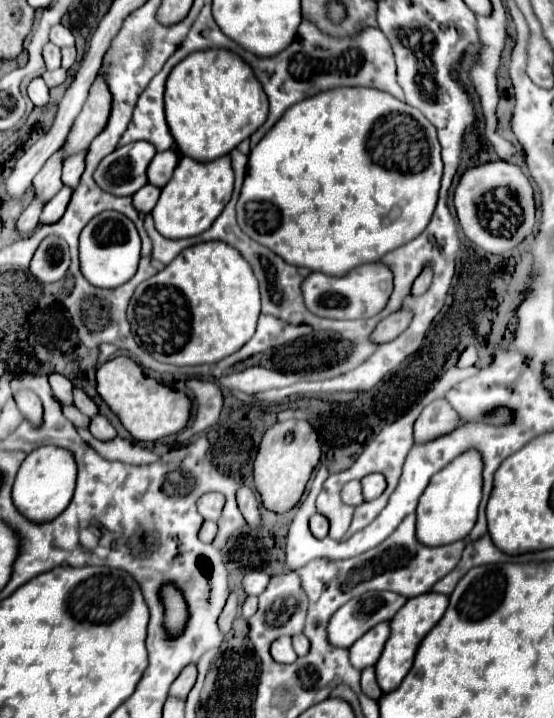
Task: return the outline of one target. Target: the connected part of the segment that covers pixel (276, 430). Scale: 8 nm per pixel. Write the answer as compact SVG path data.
M286 420L274 424L262 438L254 460L254 484L260 492L262 506L276 514L294 508L304 494L306 482L320 460L318 436L306 420Z

